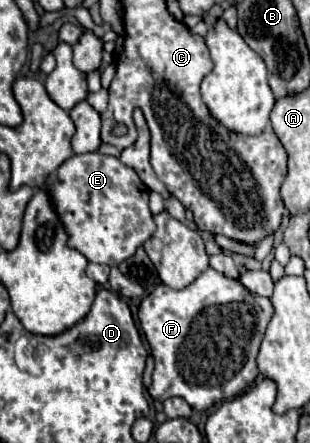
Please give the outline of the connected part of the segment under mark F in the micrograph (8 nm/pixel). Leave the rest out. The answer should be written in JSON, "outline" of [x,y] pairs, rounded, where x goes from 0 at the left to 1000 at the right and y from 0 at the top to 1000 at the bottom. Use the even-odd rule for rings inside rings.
{"outline":[[[681,603],[597,652],[506,643],[448,688],[455,743],[500,810],[481,892],[513,905],[571,892],[635,928],[758,896],[835,847],[823,806],[874,711],[861,670],[810,666],[771,634]]]}

